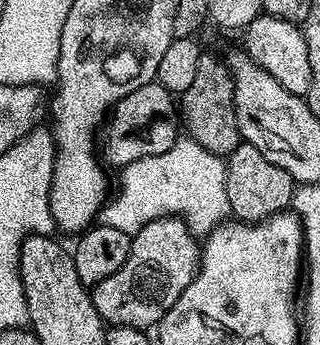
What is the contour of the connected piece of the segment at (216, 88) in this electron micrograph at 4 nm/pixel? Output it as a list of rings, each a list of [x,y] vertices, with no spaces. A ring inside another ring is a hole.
[[[204,53],[197,65],[197,77],[193,85],[183,91],[177,106],[186,134],[209,153],[226,157],[239,147],[241,136],[233,105],[233,77],[230,66],[224,60],[222,63],[217,56]]]

